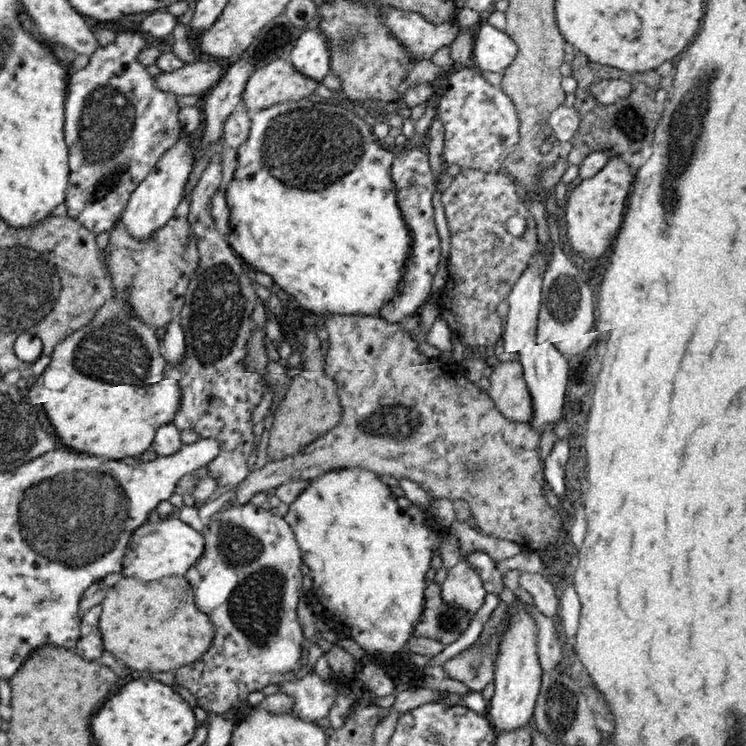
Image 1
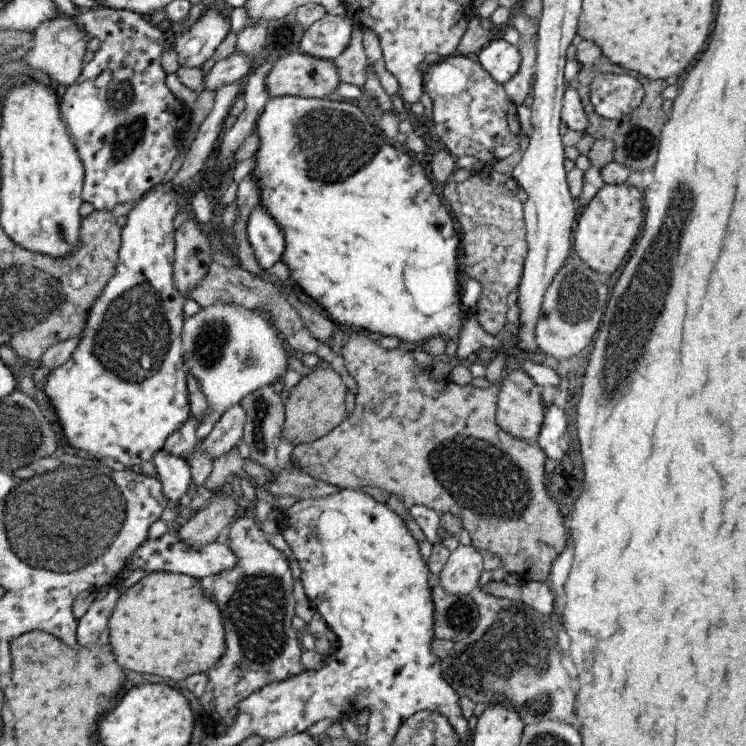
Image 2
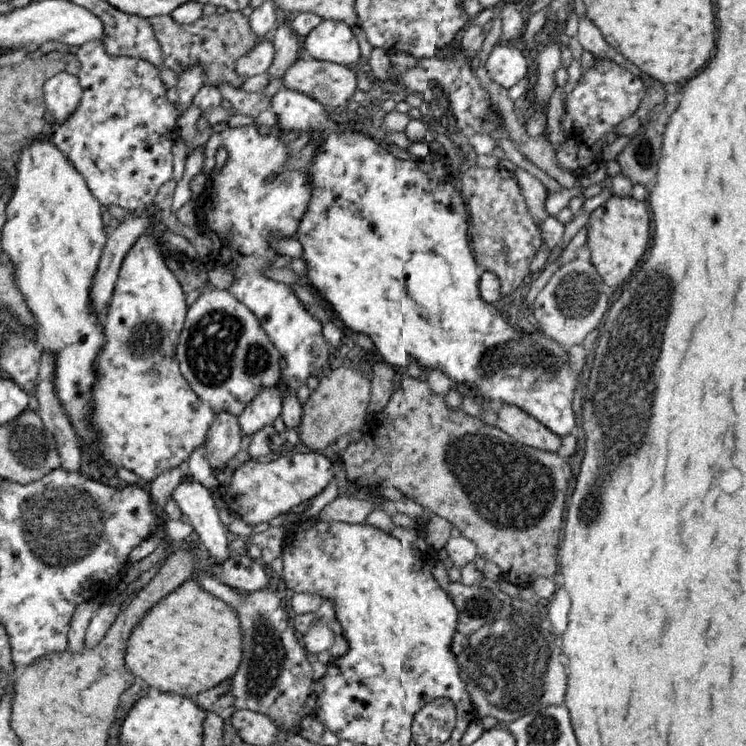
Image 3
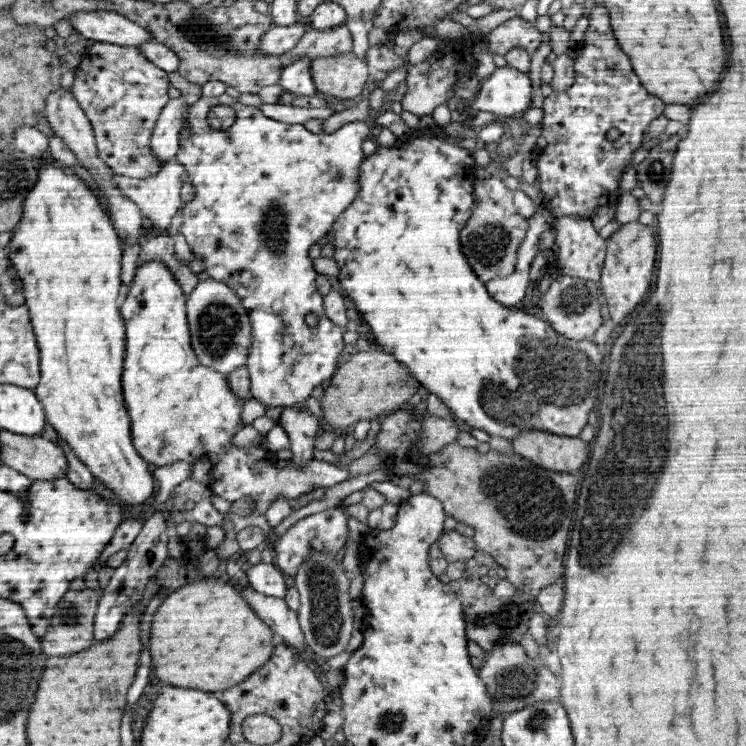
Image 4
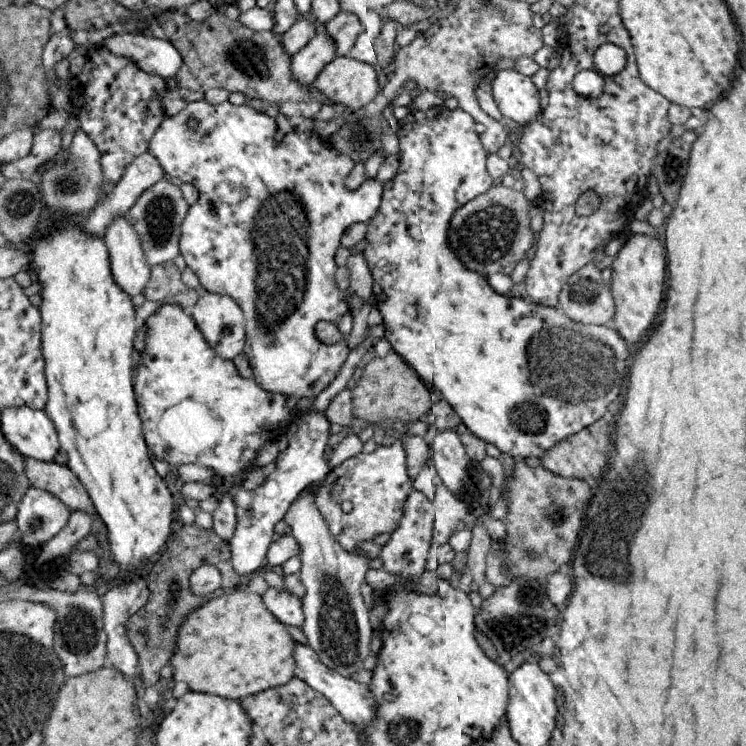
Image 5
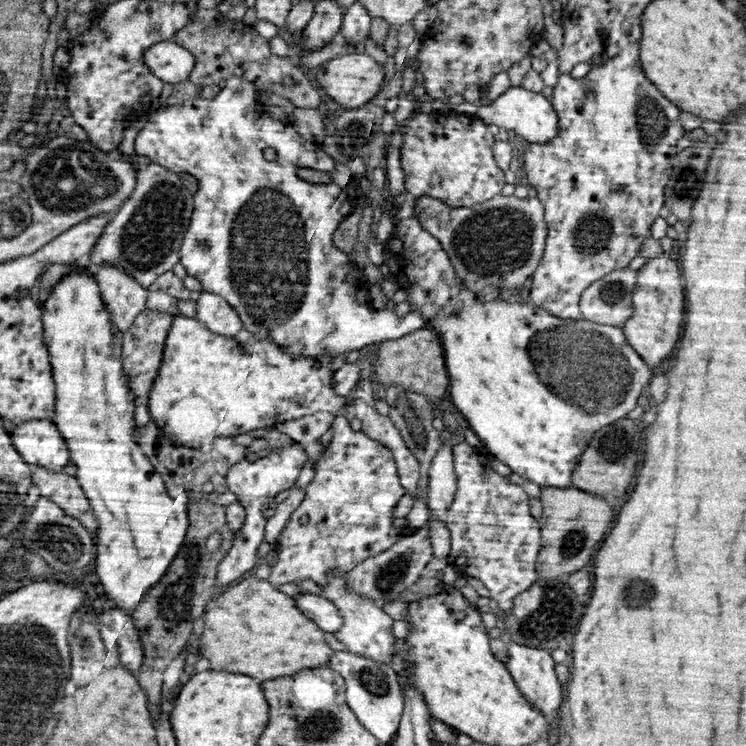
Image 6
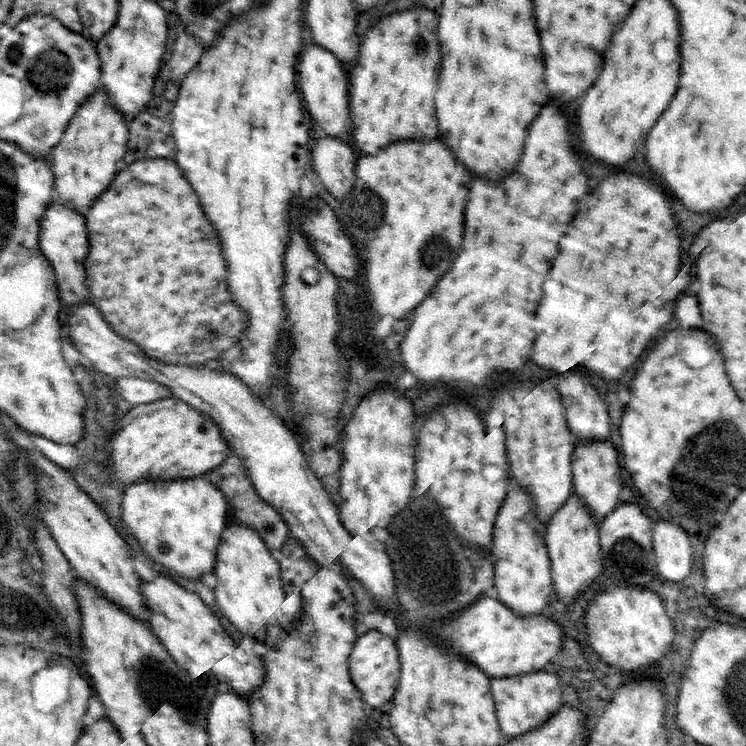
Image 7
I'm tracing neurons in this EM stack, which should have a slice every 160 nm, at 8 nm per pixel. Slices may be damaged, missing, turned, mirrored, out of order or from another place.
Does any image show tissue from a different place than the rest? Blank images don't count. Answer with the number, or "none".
7

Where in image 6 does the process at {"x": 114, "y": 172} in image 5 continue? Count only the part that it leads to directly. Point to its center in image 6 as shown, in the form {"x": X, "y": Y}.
{"x": 107, "y": 86}

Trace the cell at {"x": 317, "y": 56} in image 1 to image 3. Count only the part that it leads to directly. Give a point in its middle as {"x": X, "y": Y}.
{"x": 333, "y": 41}

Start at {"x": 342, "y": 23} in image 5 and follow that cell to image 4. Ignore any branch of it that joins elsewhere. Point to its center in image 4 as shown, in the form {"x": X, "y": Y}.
{"x": 314, "y": 43}

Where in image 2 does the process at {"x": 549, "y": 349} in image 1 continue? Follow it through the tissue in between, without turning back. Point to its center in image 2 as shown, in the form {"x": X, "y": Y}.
{"x": 549, "y": 211}

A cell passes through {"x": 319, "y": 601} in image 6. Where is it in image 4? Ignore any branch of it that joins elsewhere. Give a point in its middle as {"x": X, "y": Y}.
{"x": 262, "y": 577}

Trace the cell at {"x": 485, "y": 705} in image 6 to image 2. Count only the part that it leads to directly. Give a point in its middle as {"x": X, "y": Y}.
{"x": 363, "y": 572}

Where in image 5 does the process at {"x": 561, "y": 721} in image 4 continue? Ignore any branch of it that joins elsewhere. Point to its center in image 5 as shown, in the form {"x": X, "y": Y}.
{"x": 531, "y": 711}

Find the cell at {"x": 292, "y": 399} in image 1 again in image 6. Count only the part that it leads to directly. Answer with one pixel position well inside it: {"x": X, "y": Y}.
{"x": 415, "y": 363}

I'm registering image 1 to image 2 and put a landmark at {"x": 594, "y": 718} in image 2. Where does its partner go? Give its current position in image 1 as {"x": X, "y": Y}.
{"x": 601, "y": 717}

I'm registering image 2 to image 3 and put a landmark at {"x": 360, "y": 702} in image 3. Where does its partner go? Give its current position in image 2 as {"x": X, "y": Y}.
{"x": 360, "y": 695}

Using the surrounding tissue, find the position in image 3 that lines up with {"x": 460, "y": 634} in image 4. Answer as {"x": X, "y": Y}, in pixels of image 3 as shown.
{"x": 460, "y": 627}

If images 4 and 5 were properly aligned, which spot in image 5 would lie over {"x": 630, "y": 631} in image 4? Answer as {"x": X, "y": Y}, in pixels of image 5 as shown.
{"x": 629, "y": 621}

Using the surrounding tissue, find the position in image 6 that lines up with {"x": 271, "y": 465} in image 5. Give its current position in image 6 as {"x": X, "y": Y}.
{"x": 274, "y": 448}

